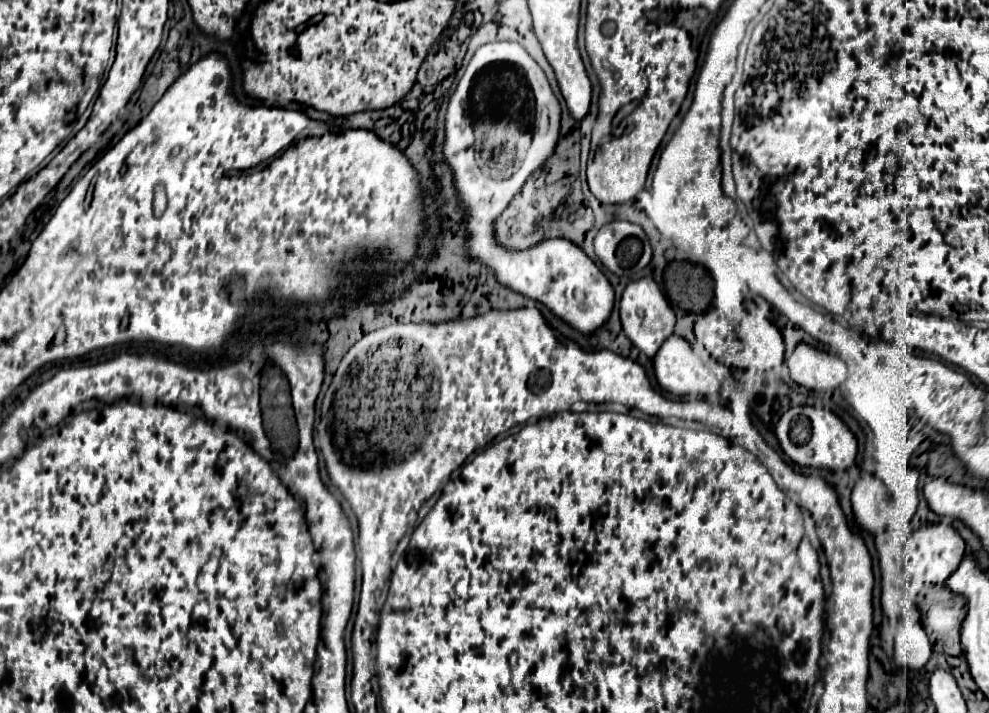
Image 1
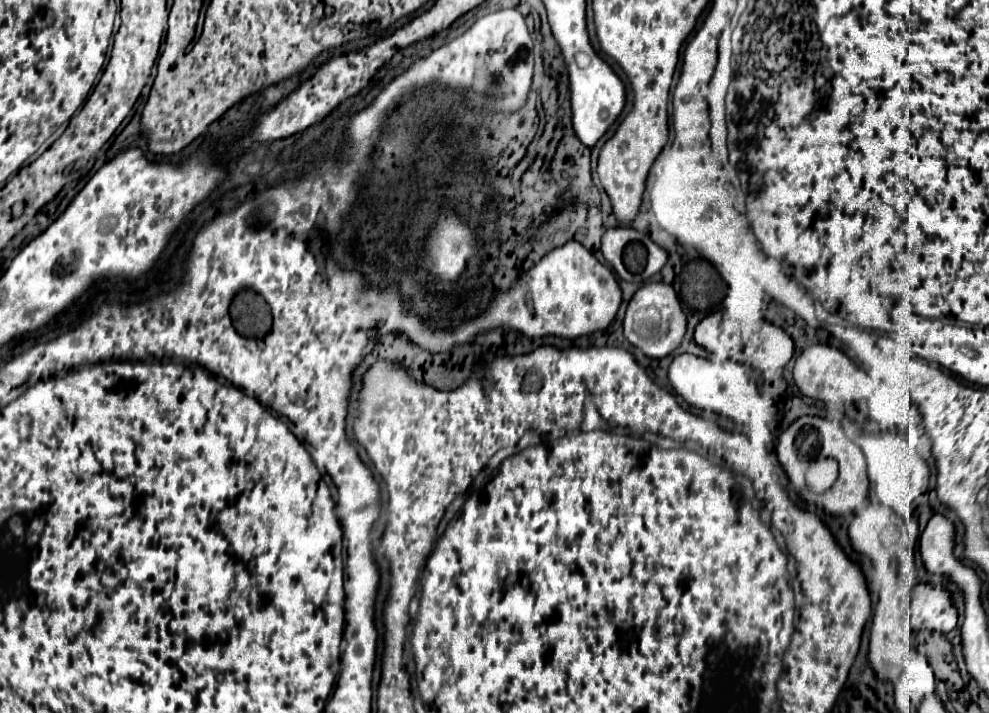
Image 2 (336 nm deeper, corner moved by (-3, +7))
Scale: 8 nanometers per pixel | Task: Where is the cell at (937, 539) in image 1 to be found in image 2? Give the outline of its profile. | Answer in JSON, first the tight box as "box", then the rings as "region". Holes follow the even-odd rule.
{"box":[912,585,958,635],"region":[[[916,585],[912,593],[912,631],[938,631],[948,635],[958,621],[958,613],[948,591],[938,585]]]}

